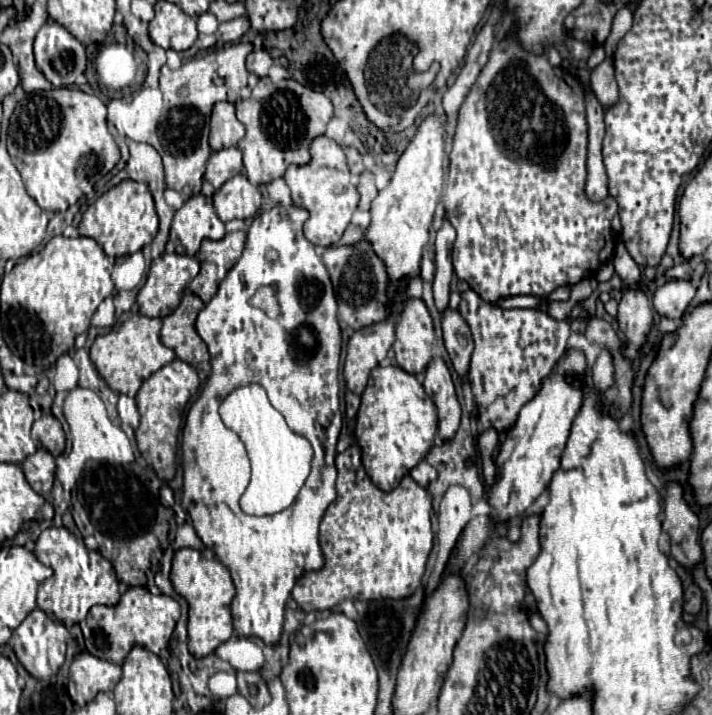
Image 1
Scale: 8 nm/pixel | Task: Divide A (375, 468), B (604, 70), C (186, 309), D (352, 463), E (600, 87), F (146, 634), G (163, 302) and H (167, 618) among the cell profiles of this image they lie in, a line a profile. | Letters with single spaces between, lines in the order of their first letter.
A
B E
C
D
F H
G

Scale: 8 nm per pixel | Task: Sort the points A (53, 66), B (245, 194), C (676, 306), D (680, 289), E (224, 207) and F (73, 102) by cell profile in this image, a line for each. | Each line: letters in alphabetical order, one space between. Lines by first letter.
A
B E
C D
F

